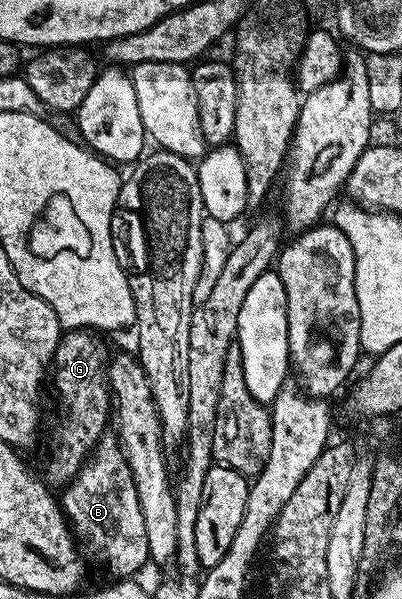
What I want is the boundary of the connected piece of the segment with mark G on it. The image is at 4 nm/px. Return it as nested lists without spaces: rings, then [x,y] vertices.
[[[75,328],[62,335],[53,352],[51,380],[53,376],[57,400],[61,403],[61,421],[49,444],[49,457],[45,460],[45,472],[43,471],[43,479],[50,486],[72,484],[93,449],[106,435],[105,423],[108,420],[110,423],[111,420],[111,393],[107,379],[105,344],[100,338],[102,339],[96,331]]]

